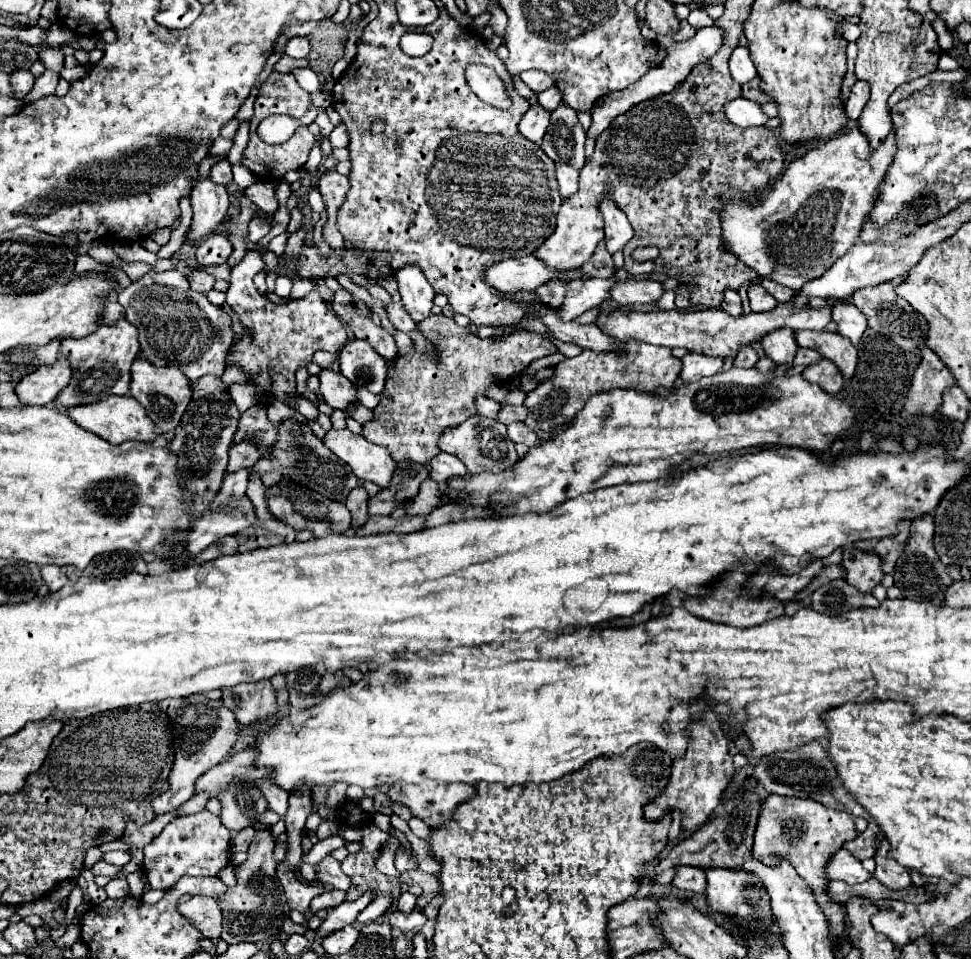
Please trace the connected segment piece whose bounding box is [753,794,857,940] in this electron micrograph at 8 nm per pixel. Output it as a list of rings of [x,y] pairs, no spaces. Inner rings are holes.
[[[769,794],[761,802],[761,814],[757,820],[755,828],[755,844],[753,844],[753,858],[759,862],[771,866],[775,860],[771,858],[773,854],[779,854],[787,858],[797,874],[811,886],[817,904],[823,908],[829,924],[831,924],[831,938],[839,940],[839,936],[845,934],[845,908],[825,896],[825,886],[827,880],[823,878],[823,866],[835,854],[843,842],[853,840],[857,836],[853,816],[847,812],[831,810],[819,802],[813,802],[811,798],[783,798]]]

